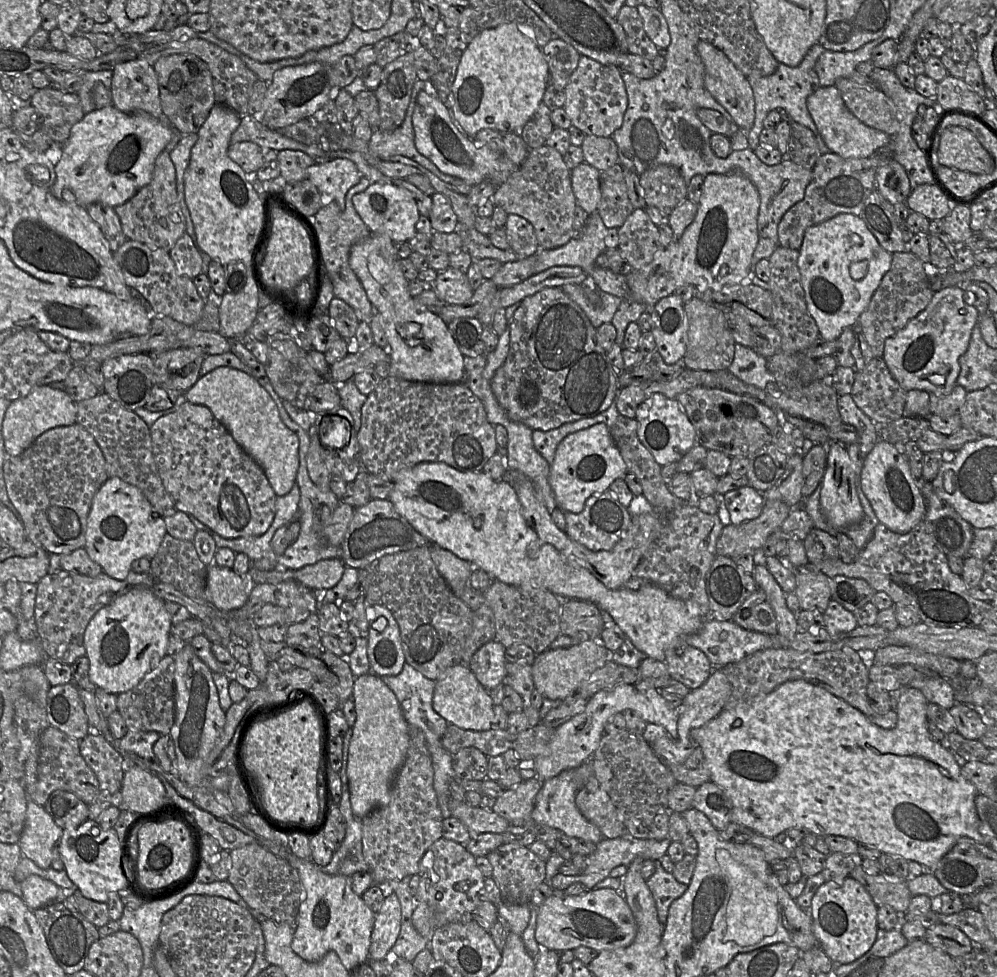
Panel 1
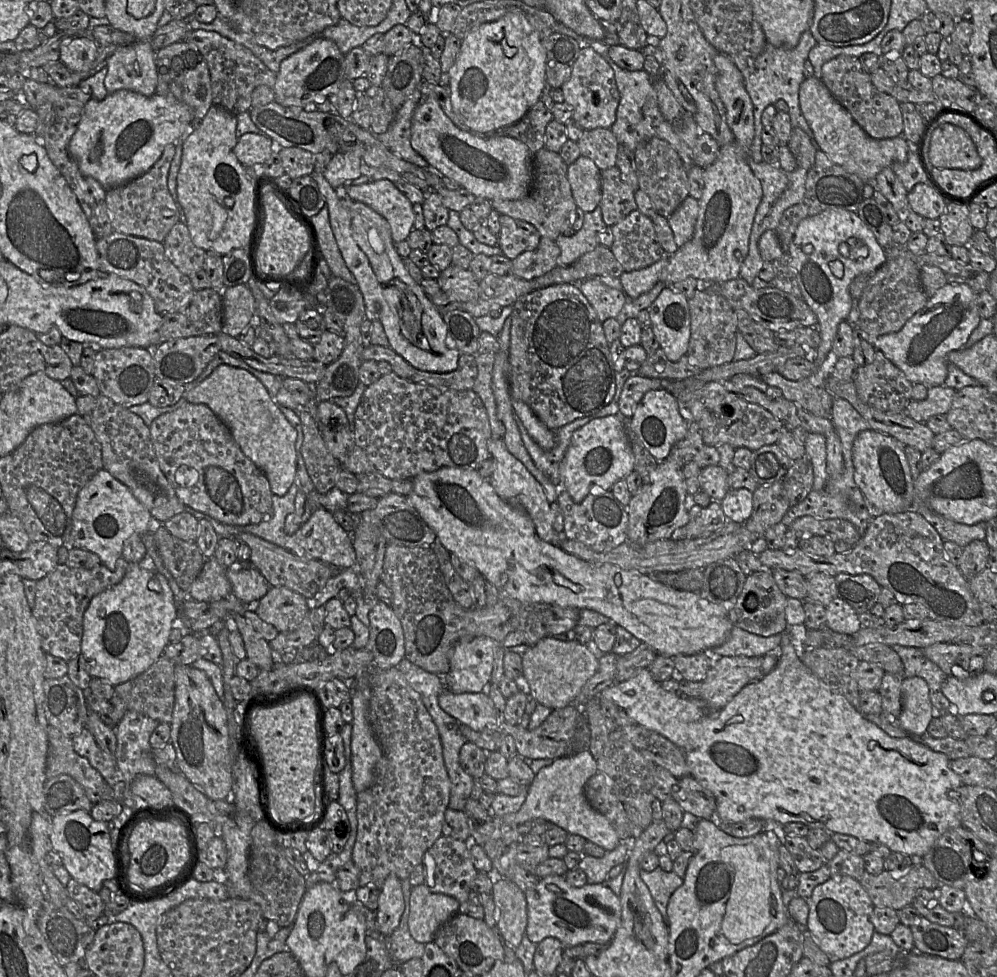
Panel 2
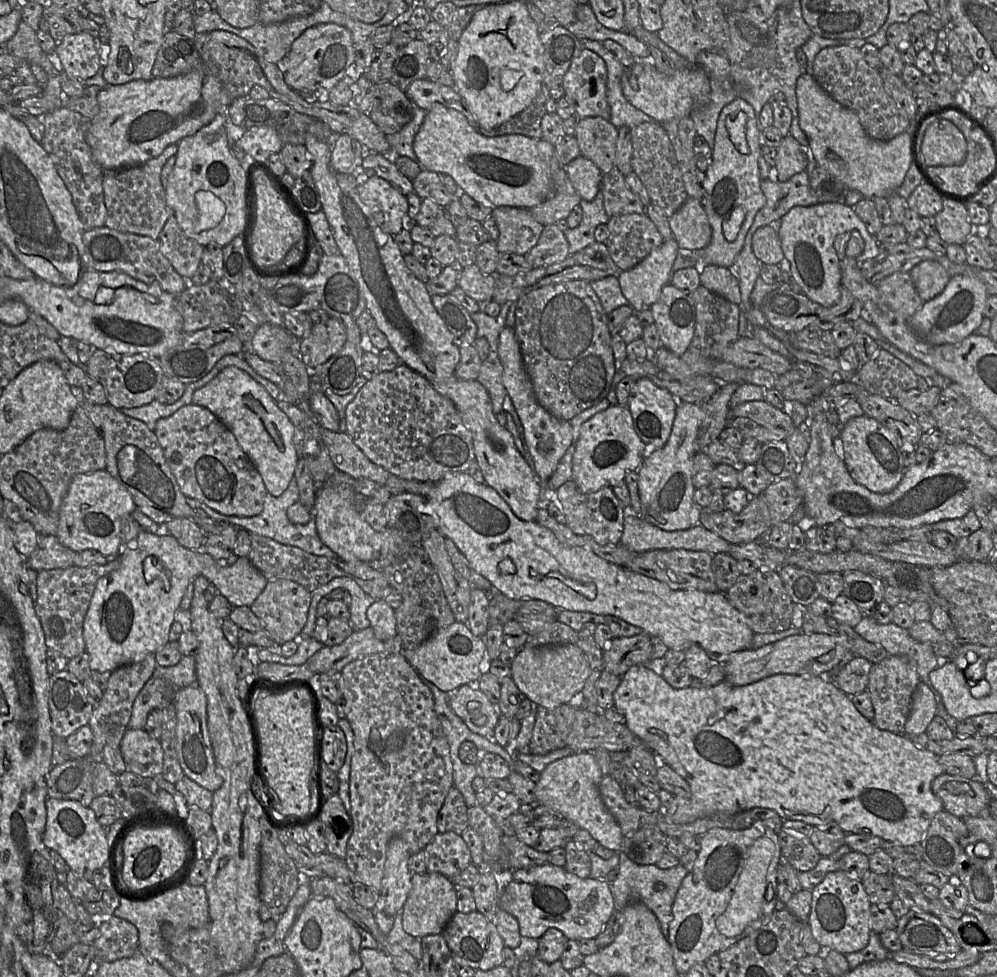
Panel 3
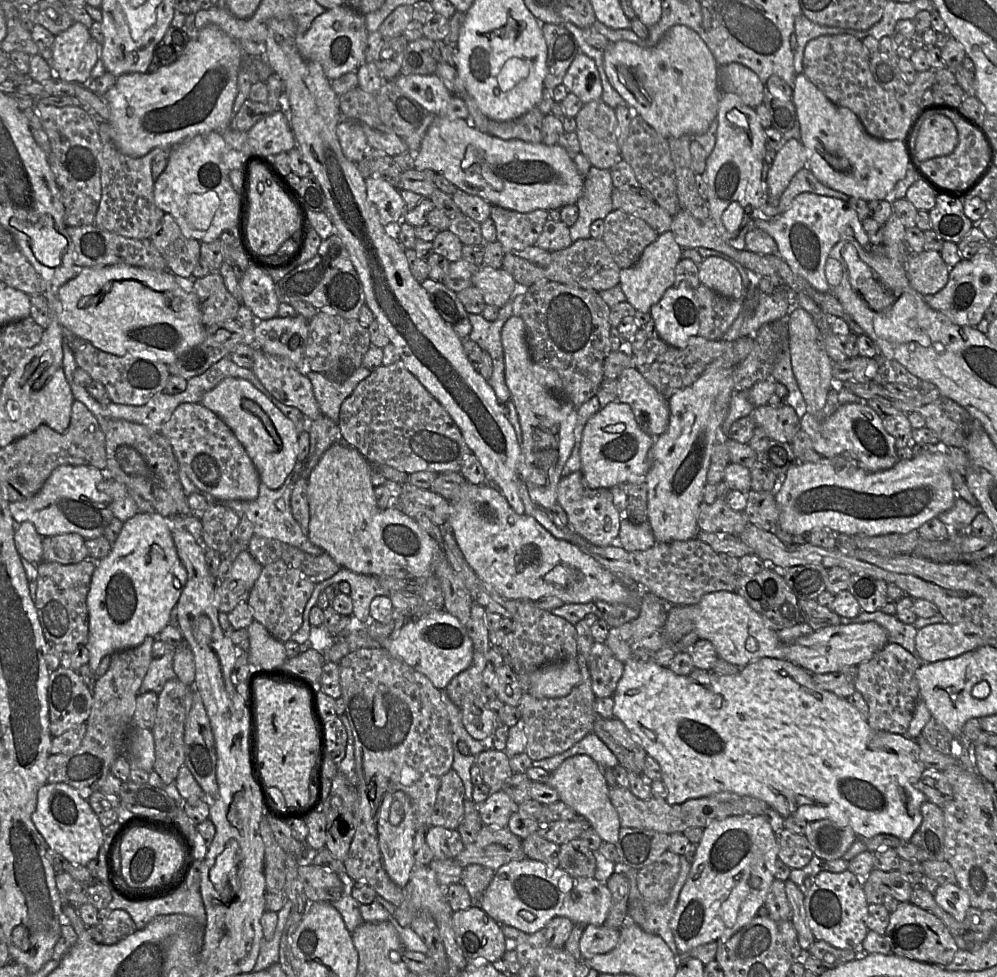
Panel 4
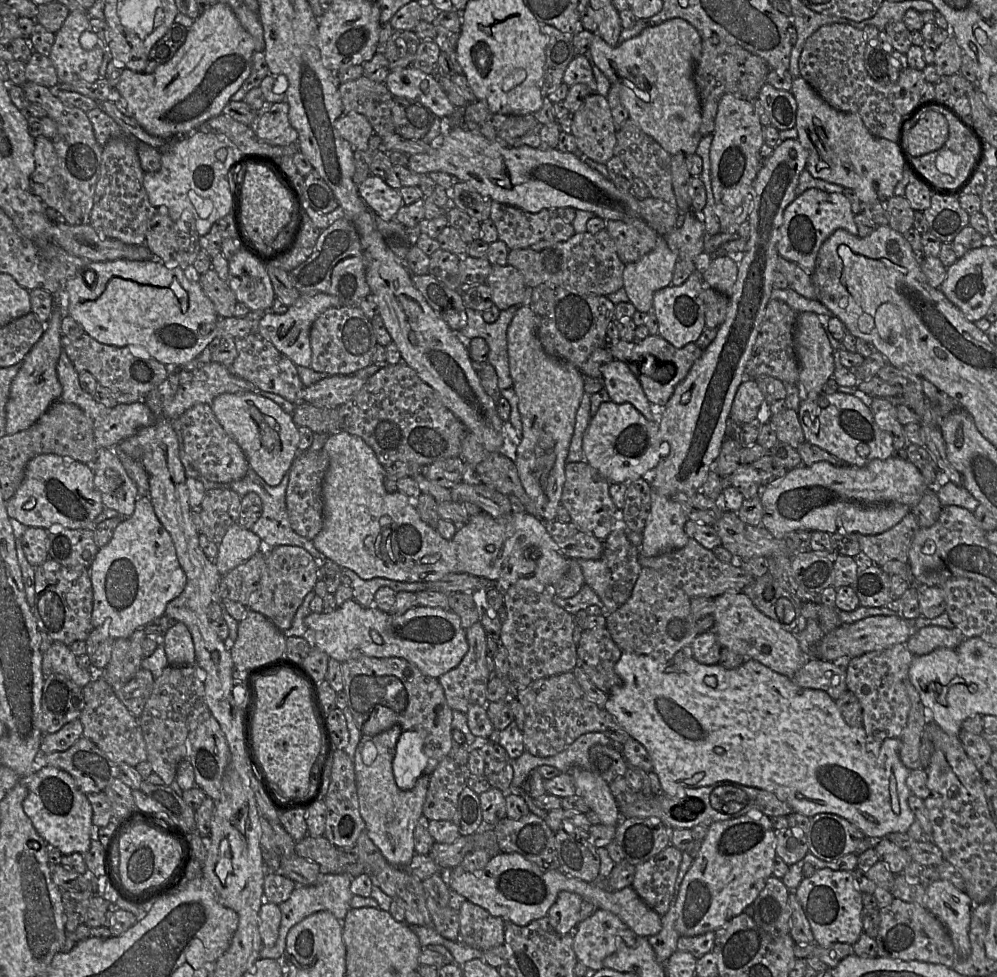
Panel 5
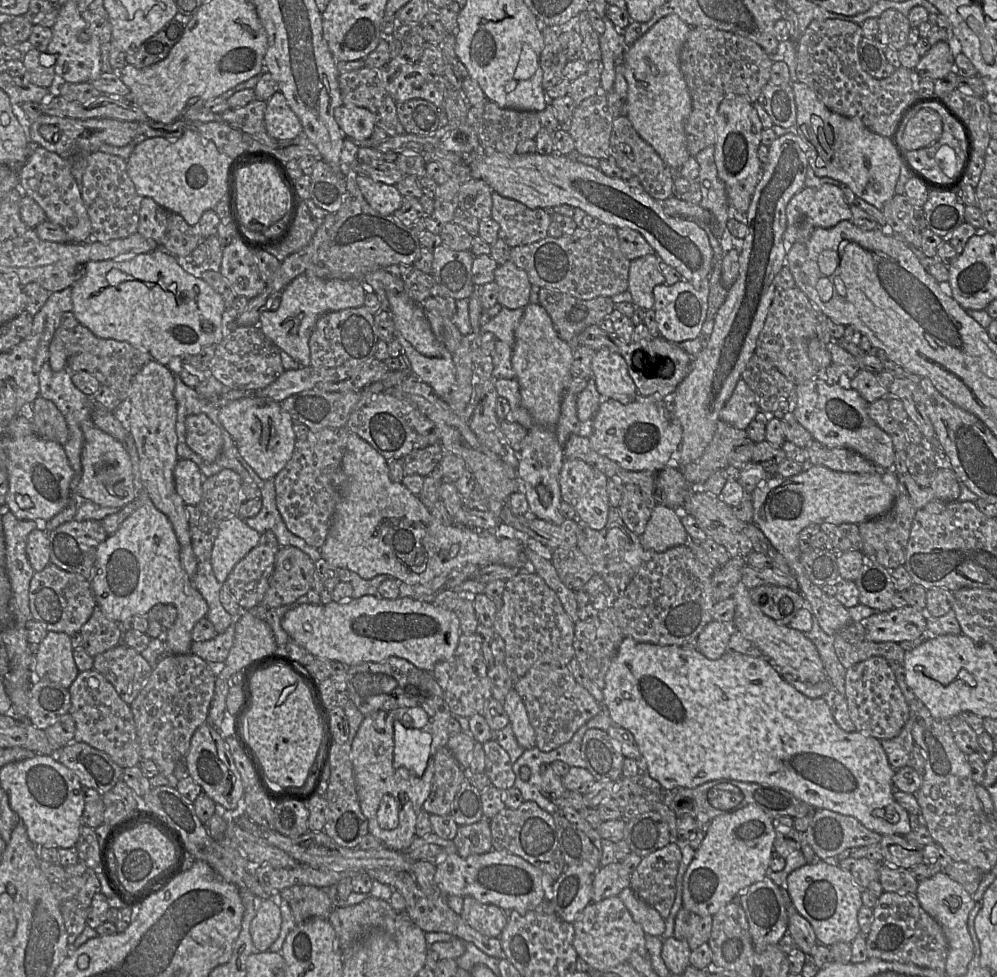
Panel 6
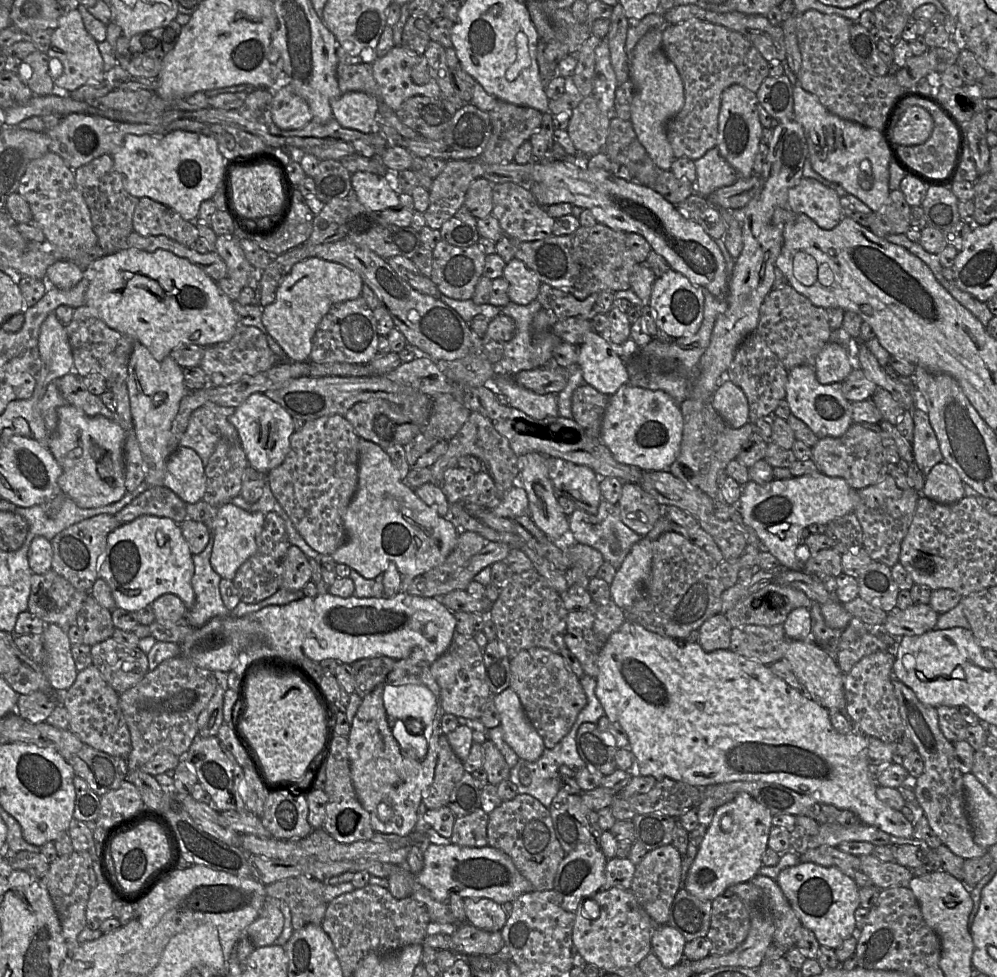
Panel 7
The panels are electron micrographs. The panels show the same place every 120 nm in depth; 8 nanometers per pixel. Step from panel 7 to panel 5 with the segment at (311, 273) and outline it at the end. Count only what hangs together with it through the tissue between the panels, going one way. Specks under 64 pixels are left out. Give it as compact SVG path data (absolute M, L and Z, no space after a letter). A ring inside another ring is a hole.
M316 293L314 295L300 294L297 301L284 314L267 311L260 320L258 333L270 341L281 353L287 356L296 366L310 367L312 351L310 345L310 330L317 317L331 307L343 306L335 296Z

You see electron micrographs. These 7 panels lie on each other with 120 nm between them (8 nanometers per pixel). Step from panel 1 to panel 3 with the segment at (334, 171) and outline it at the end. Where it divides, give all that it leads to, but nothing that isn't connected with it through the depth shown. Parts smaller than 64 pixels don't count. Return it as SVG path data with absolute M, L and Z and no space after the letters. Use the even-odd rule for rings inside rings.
M348 134L334 135L331 151L331 166L341 174L353 174L361 170L366 153L365 147Z

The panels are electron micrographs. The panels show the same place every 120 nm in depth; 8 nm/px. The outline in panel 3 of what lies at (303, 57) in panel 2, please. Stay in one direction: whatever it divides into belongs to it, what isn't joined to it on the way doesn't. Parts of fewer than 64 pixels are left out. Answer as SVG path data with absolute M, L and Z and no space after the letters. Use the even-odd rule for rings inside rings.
M325 23L305 30L292 44L287 56L282 61L284 80L289 87L299 93L327 93L347 74L347 69L355 61L355 44L351 32L338 24Z

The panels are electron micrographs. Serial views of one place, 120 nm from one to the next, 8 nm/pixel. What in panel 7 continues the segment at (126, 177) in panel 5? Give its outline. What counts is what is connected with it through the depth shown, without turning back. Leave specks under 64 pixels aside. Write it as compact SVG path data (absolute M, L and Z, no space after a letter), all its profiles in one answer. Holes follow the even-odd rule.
M104 154L74 170L75 181L89 208L98 245L107 253L116 251L116 246L133 231L133 213L139 198L124 187L121 175L115 170L111 154Z

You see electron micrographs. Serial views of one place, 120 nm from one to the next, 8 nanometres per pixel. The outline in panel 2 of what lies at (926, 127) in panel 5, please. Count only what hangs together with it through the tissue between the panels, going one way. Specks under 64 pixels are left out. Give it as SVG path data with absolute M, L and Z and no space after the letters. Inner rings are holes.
M945 123L932 132L927 160L936 168L974 170L980 167L981 157L966 130Z

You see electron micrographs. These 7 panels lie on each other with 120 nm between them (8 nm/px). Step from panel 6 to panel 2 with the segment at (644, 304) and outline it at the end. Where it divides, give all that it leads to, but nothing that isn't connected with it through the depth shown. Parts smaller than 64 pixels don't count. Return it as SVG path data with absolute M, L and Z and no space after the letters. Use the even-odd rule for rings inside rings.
M664 254L660 260L646 268L623 272L619 279L626 296L635 299L649 292L659 281L662 270L668 264L669 256L669 254Z

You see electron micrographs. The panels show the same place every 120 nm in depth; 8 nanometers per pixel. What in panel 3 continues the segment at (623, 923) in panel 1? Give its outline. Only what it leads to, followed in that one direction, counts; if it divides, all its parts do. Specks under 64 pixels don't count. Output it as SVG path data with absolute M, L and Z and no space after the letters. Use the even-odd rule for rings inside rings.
M550 863L514 870L511 879L502 890L498 907L513 915L519 923L520 934L539 940L549 928L560 930L569 940L596 939L614 911L614 899L607 880L579 878L563 867Z

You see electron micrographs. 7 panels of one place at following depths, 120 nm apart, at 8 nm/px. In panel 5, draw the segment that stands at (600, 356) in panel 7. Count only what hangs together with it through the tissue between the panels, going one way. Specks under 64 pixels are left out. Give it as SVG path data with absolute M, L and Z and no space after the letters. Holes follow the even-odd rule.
M613 359L602 366L602 382L611 401L617 404L630 403L645 418L660 423L661 410L652 406L627 364Z

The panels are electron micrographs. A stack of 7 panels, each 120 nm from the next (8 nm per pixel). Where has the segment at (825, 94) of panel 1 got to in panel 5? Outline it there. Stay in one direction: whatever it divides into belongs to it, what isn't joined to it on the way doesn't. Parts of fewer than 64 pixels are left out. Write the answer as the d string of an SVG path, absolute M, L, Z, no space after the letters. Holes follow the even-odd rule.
M801 76L793 78L791 92L797 102L798 140L807 152L806 168L815 178L853 189L864 203L884 203L895 196L896 185L903 177L905 162L898 140L895 142L872 135L859 114L842 112L830 106Z

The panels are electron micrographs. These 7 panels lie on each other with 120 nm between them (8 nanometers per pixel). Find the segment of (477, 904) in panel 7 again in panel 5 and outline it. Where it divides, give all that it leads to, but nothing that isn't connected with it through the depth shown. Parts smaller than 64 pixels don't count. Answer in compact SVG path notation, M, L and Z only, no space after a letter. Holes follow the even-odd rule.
M465 900L458 913L458 941L480 950L504 944L506 921L503 918L491 915L484 908L468 900Z

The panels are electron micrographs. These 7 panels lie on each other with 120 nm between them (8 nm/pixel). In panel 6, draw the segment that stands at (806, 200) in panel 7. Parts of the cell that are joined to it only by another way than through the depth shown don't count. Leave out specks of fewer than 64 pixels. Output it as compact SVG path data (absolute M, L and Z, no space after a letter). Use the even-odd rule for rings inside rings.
M833 184L803 187L789 201L786 207L787 228L784 238L788 245L806 241L817 227L832 228L841 221L852 221L852 212L844 192Z

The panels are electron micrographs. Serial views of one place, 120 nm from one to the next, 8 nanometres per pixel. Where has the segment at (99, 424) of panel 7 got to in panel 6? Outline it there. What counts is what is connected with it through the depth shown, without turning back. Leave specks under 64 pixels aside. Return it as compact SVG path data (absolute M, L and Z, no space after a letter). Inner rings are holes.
M92 420L82 422L81 430L84 447L81 455L82 476L77 494L80 499L99 506L122 508L136 497L132 463L124 444L96 427Z

